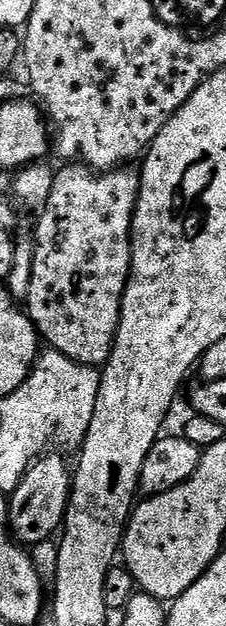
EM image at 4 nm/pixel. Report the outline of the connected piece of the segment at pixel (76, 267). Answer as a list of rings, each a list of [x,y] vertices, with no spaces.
[[[71,162],[63,169],[55,172],[53,190],[49,194],[46,204],[38,213],[39,225],[33,229],[35,237],[35,253],[33,254],[33,274],[29,278],[29,294],[25,301],[25,311],[35,324],[35,330],[44,341],[47,340],[54,351],[65,354],[73,358],[73,362],[78,364],[90,364],[92,366],[102,366],[107,363],[111,346],[115,343],[115,335],[119,329],[119,315],[123,305],[123,291],[127,285],[127,279],[131,273],[131,218],[135,214],[135,203],[139,197],[139,177],[138,171],[134,172],[134,167],[124,166],[102,174],[78,163]]]

